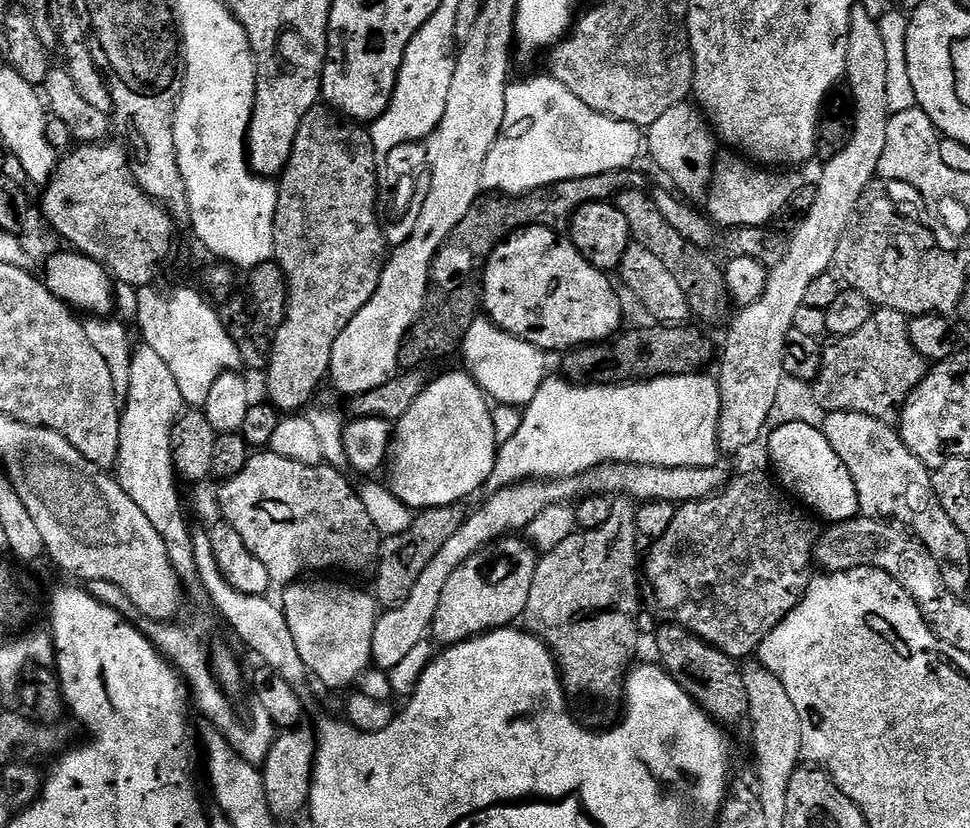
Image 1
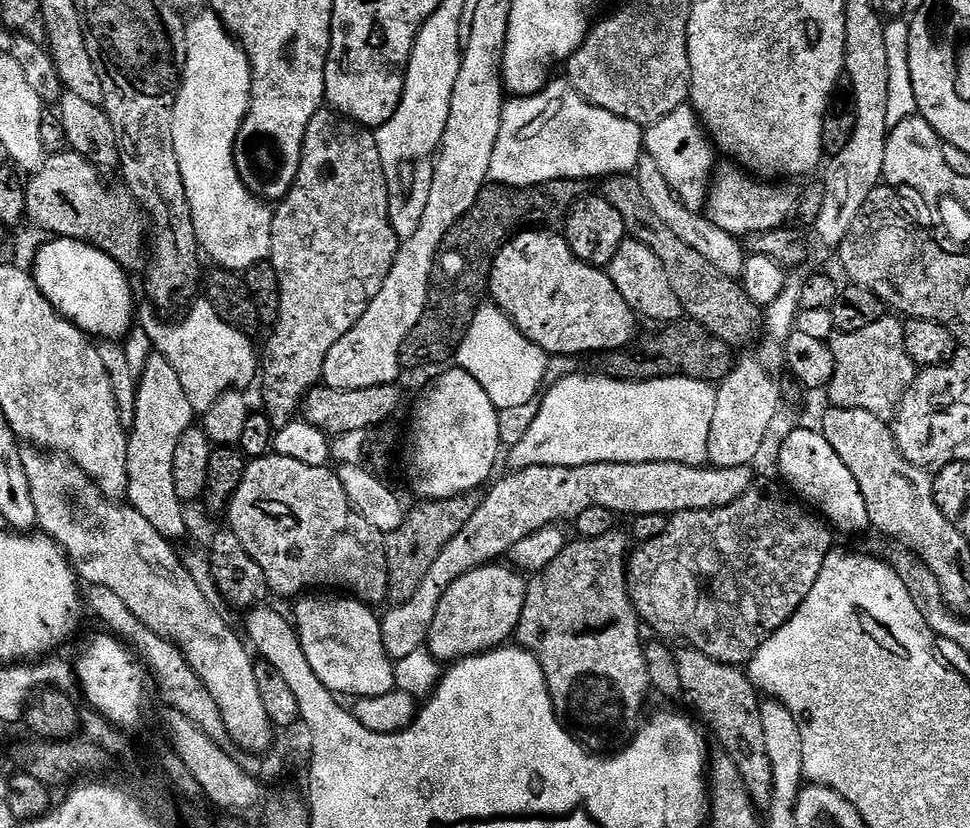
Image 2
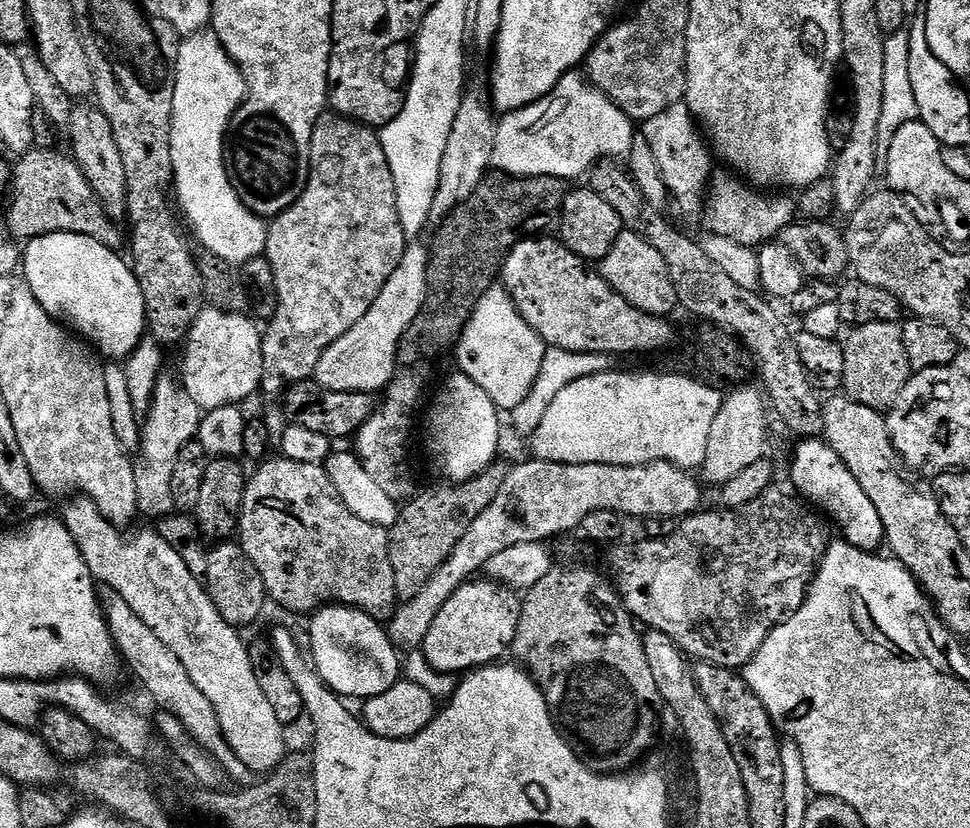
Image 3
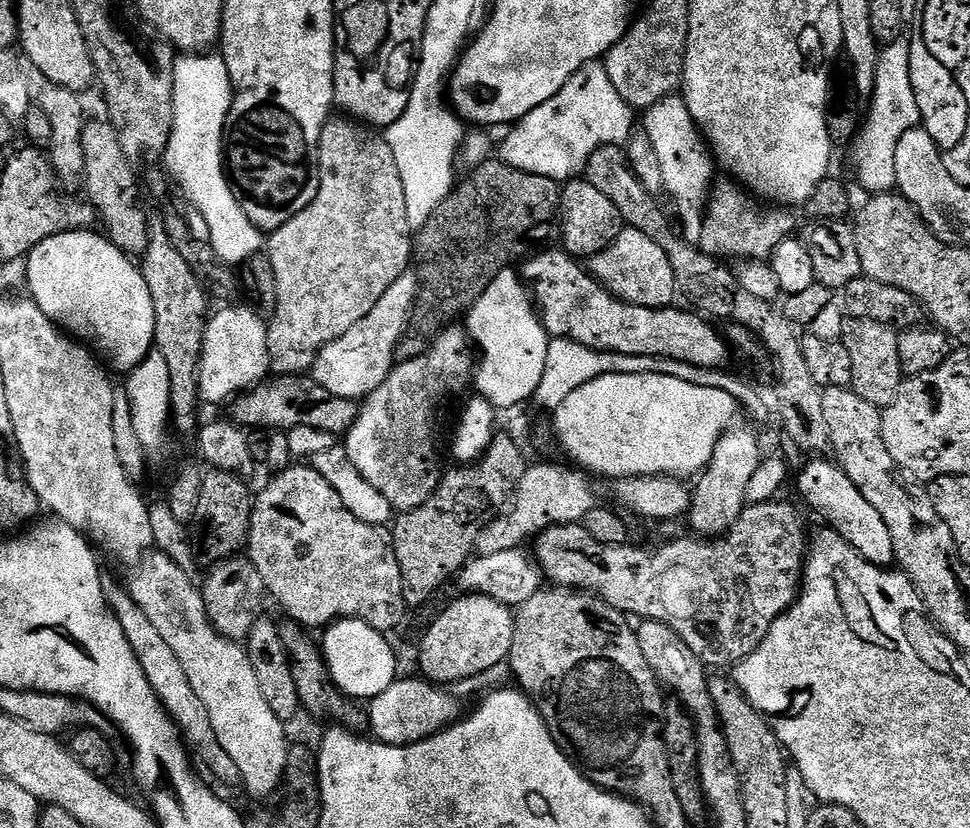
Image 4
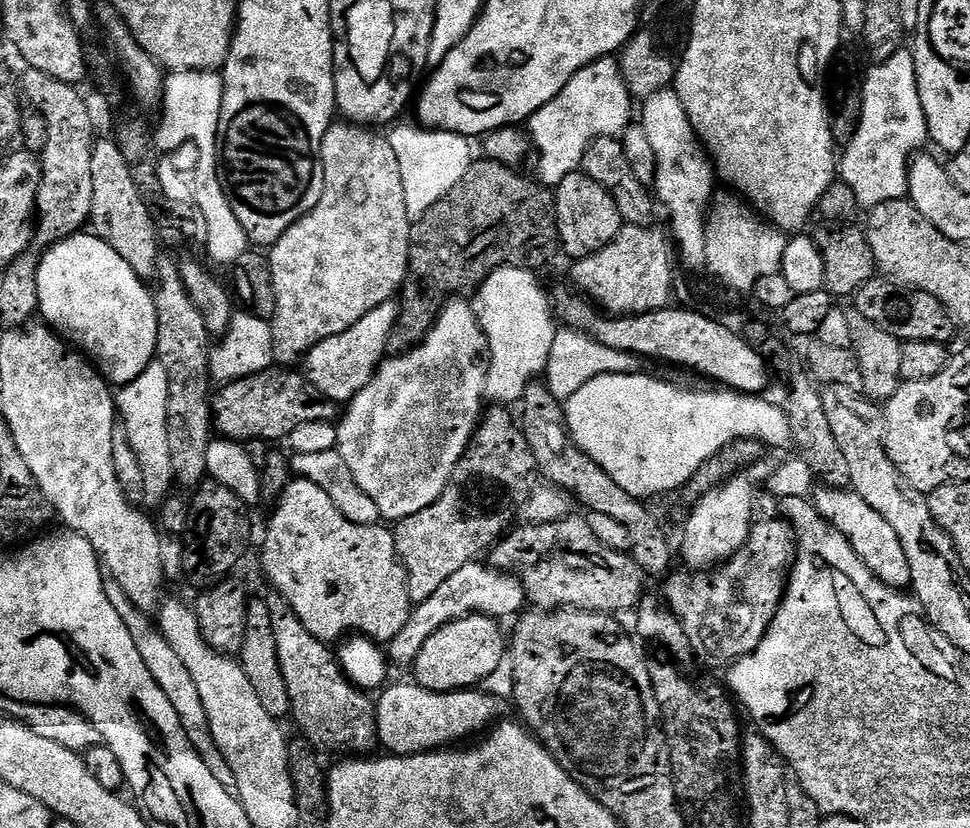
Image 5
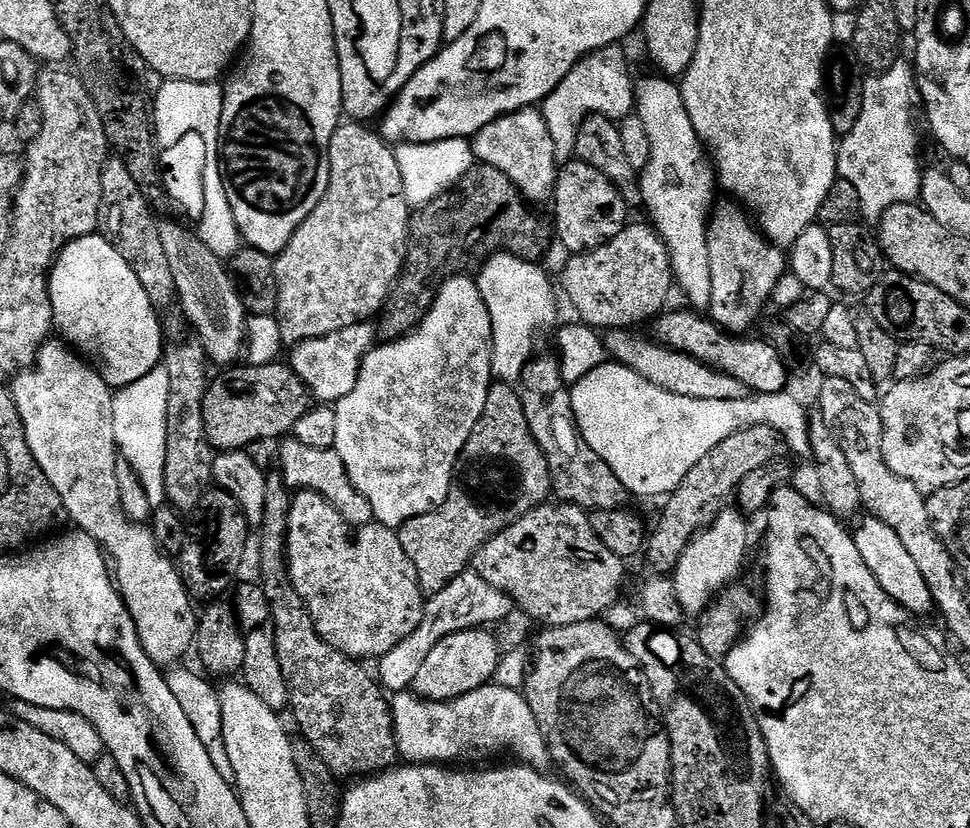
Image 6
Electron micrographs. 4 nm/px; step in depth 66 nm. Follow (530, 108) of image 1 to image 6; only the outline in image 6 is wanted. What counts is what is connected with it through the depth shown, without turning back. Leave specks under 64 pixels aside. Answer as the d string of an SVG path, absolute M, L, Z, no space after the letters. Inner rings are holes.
M613 46L591 52L585 60L579 60L574 70L570 70L570 74L566 74L566 78L562 78L562 82L544 99L544 121L554 142L557 161L567 162L573 159L578 130L588 117L604 116L613 122L620 122L624 117L633 115L636 89L634 80L628 77L628 60L622 49L623 47Z

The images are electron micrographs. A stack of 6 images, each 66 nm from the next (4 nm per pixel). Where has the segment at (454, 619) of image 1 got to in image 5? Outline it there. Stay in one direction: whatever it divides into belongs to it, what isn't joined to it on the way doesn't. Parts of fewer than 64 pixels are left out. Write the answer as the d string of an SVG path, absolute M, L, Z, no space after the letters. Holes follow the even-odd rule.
M463 616L430 634L426 646L418 650L414 665L415 683L435 692L463 692L483 685L498 662L506 655L506 632L500 629L501 621L491 616Z

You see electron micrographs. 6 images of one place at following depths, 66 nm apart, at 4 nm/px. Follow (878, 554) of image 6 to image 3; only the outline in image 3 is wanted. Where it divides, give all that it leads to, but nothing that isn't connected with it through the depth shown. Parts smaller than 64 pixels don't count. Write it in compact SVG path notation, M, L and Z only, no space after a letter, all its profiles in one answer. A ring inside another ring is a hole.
M804 438L792 456L791 487L795 488L813 509L819 510L829 521L840 527L839 535L863 552L876 552L885 543L882 518L874 510L874 502L858 486L858 478L846 470L846 462L823 438Z

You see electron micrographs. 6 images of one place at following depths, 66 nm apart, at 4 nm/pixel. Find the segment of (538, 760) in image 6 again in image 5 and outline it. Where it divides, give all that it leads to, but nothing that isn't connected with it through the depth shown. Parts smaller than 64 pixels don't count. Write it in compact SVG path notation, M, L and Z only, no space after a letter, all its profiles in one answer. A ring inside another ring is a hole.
M415 682L391 684L379 693L380 700L375 701L376 734L379 743L385 744L388 747L385 749L394 756L447 749L457 742L467 741L464 739L475 732L483 733L501 715L501 697L491 696L483 690L435 692Z

